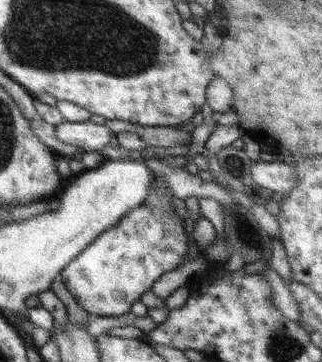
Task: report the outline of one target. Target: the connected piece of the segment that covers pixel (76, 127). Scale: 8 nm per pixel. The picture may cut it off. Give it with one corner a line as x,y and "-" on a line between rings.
63,120
56,125
56,136
65,144
82,147
86,152
99,152
116,133
112,132
105,124
99,125
90,120
71,123

